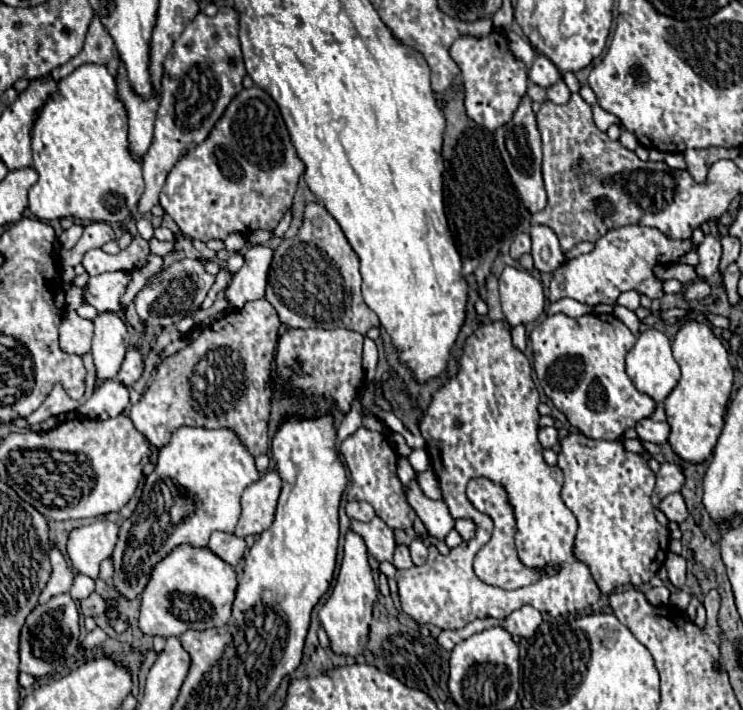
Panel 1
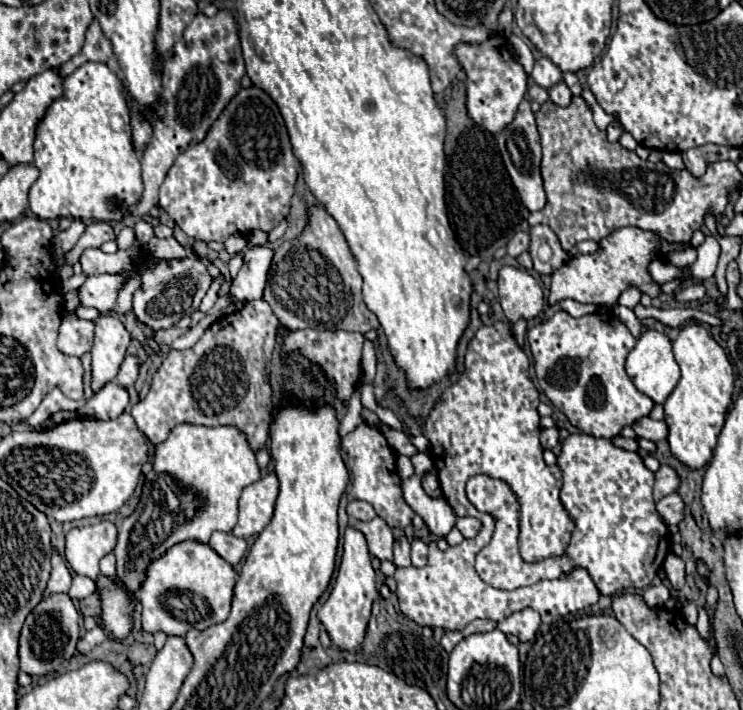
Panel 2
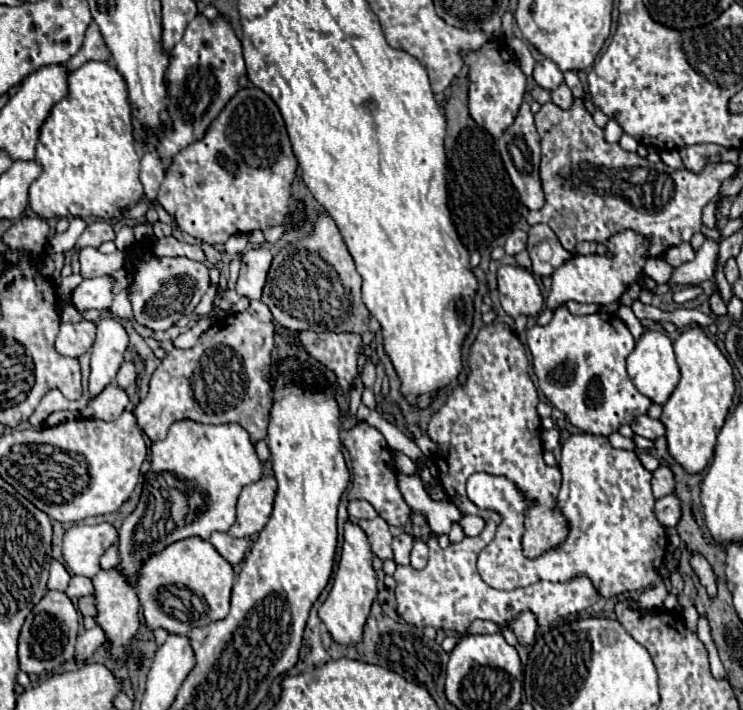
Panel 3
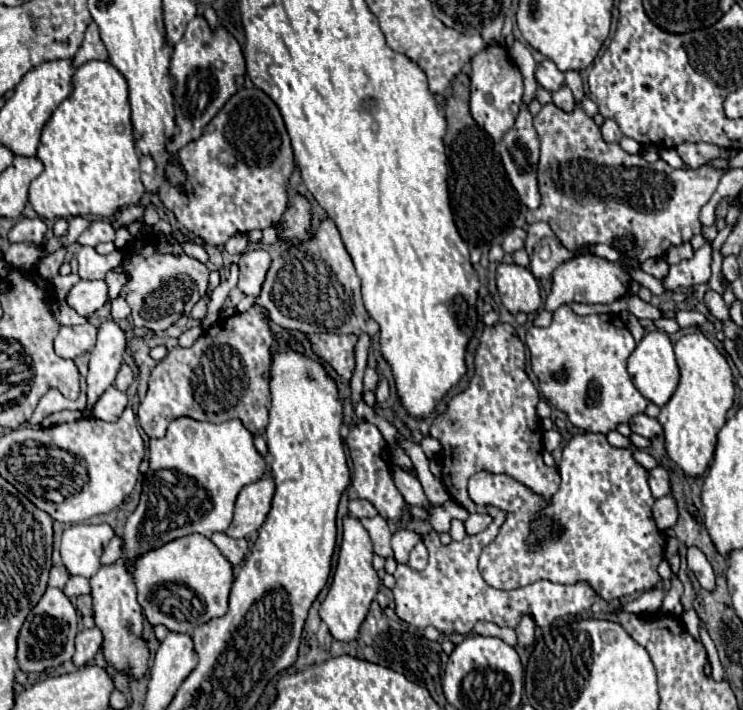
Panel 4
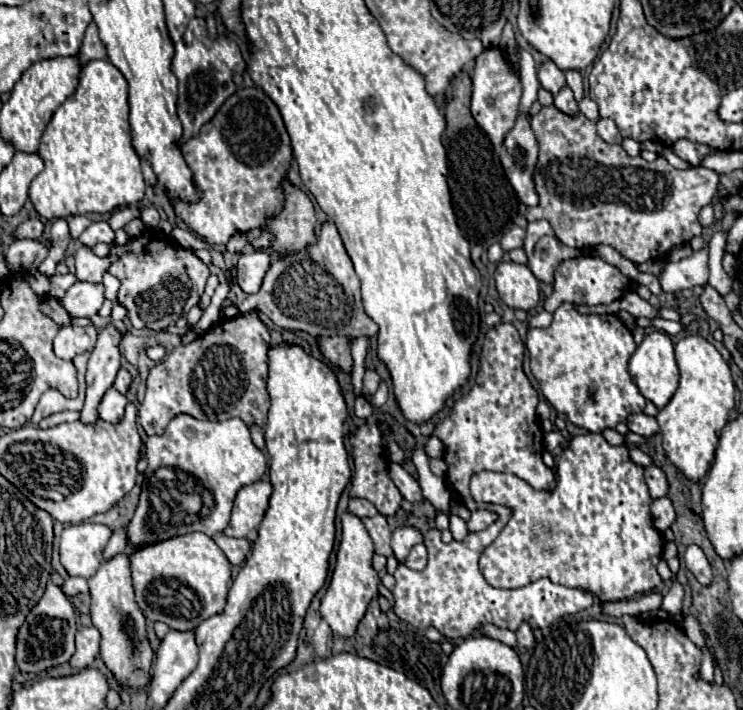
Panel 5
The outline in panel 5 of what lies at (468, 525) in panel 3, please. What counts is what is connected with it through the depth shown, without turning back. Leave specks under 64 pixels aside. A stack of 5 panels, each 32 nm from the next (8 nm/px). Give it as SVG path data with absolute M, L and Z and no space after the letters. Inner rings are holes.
M476 510L476 512L472 512L470 520L466 522L468 524L468 532L480 532L486 526L490 526L494 520L496 520L496 516L492 512L488 512L488 510Z

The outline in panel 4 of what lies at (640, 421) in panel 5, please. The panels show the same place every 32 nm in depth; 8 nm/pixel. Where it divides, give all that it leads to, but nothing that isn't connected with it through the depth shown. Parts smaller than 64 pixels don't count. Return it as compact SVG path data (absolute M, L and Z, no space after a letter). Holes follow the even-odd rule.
M638 414L628 424L630 424L632 432L636 432L636 434L648 438L648 440L652 440L652 438L656 438L656 436L660 436L664 432L664 428L660 426L660 422L654 420L654 418L650 418L650 416L646 416L646 414Z

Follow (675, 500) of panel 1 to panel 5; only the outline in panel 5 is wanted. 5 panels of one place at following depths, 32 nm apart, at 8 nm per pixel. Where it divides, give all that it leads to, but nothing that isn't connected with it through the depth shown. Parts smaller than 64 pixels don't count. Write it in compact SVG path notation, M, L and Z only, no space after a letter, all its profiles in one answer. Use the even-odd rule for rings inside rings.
M668 496L654 500L654 504L652 504L652 522L654 522L654 526L660 532L664 532L666 528L670 528L674 524L674 520L676 520L676 510L674 510L672 500Z

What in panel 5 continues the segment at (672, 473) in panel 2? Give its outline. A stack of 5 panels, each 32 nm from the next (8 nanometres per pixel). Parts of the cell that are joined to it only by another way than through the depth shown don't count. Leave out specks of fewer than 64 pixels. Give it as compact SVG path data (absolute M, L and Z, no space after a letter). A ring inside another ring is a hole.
M650 466L650 468L644 468L646 472L646 484L650 488L650 496L652 498L662 498L668 494L668 480L666 480L666 474L662 468L658 466Z

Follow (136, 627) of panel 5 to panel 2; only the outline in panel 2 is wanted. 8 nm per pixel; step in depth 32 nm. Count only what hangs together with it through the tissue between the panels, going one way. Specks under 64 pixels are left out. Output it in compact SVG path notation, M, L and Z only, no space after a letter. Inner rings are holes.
M98 576L96 580L100 588L100 598L102 598L102 622L116 638L124 638L132 630L132 620L130 620L130 610L132 610L132 598L116 586L114 578L104 578Z

